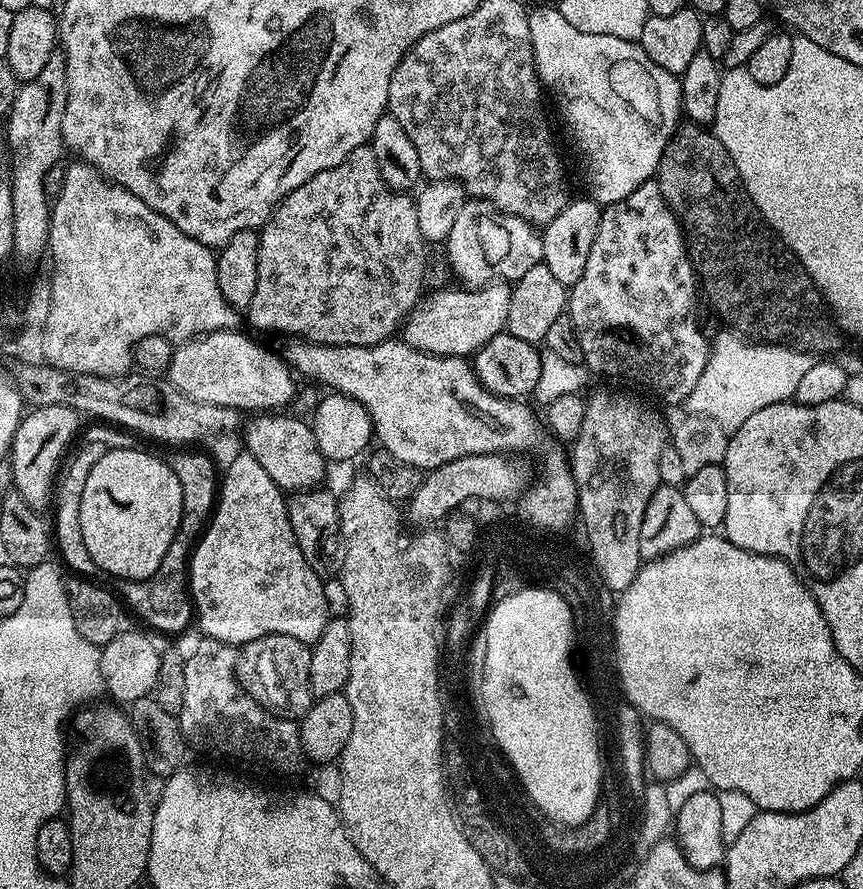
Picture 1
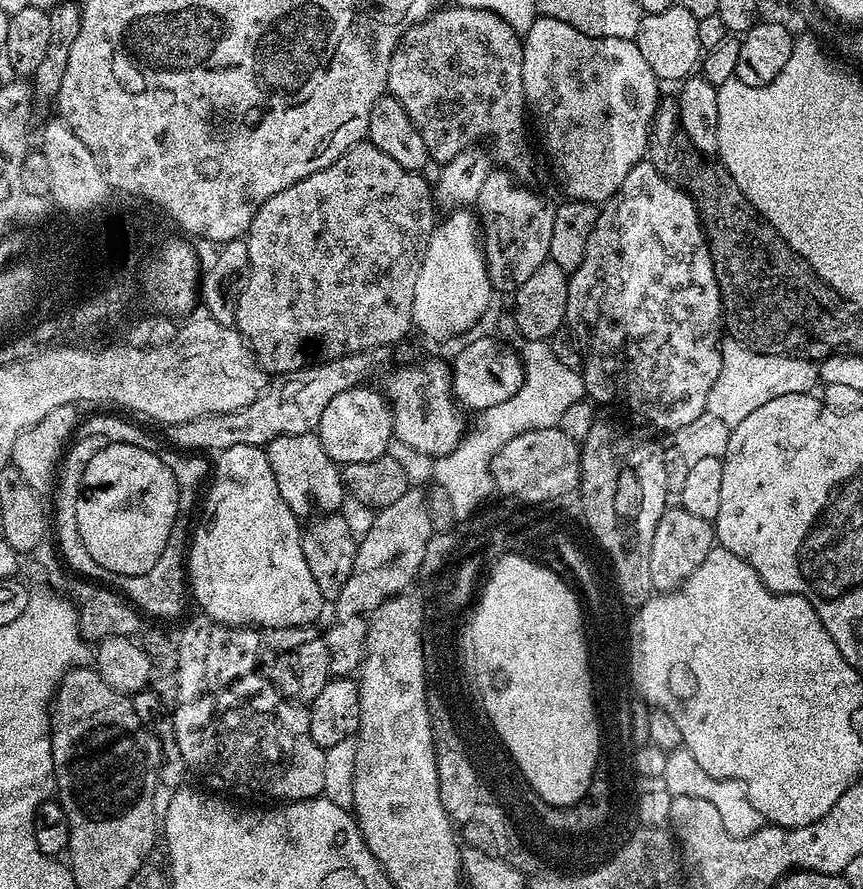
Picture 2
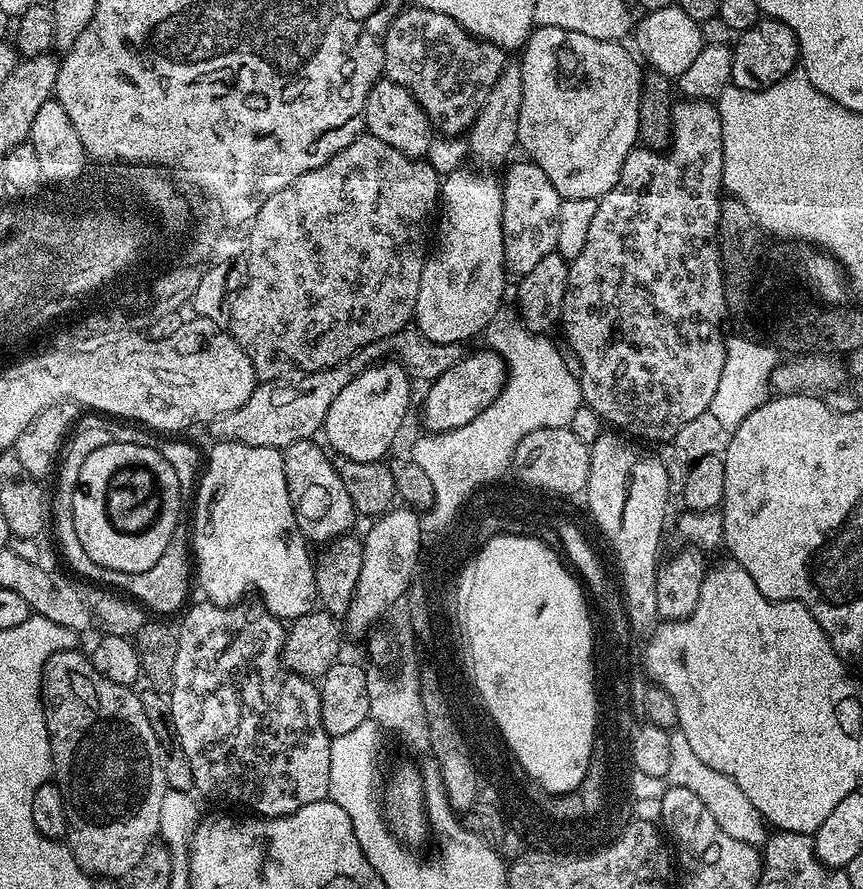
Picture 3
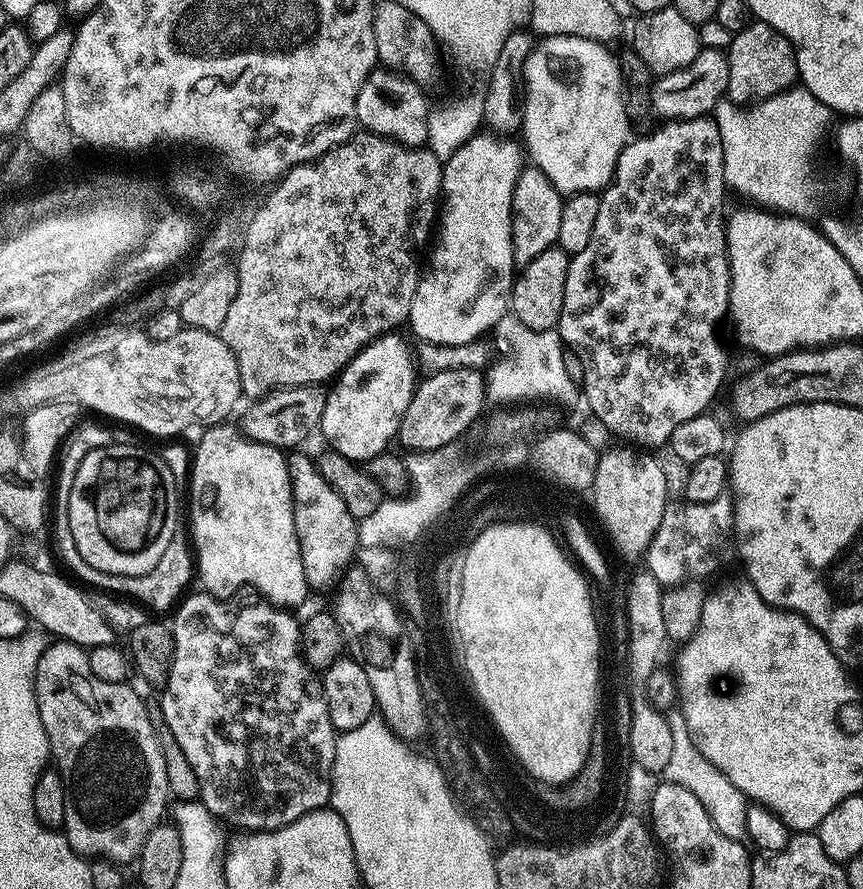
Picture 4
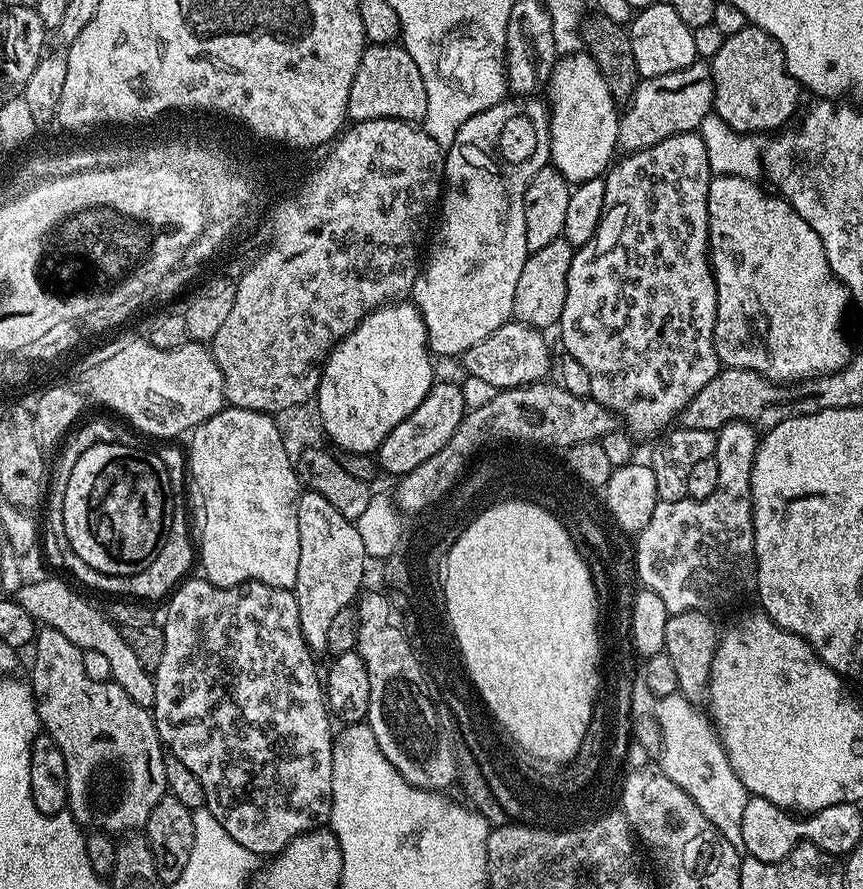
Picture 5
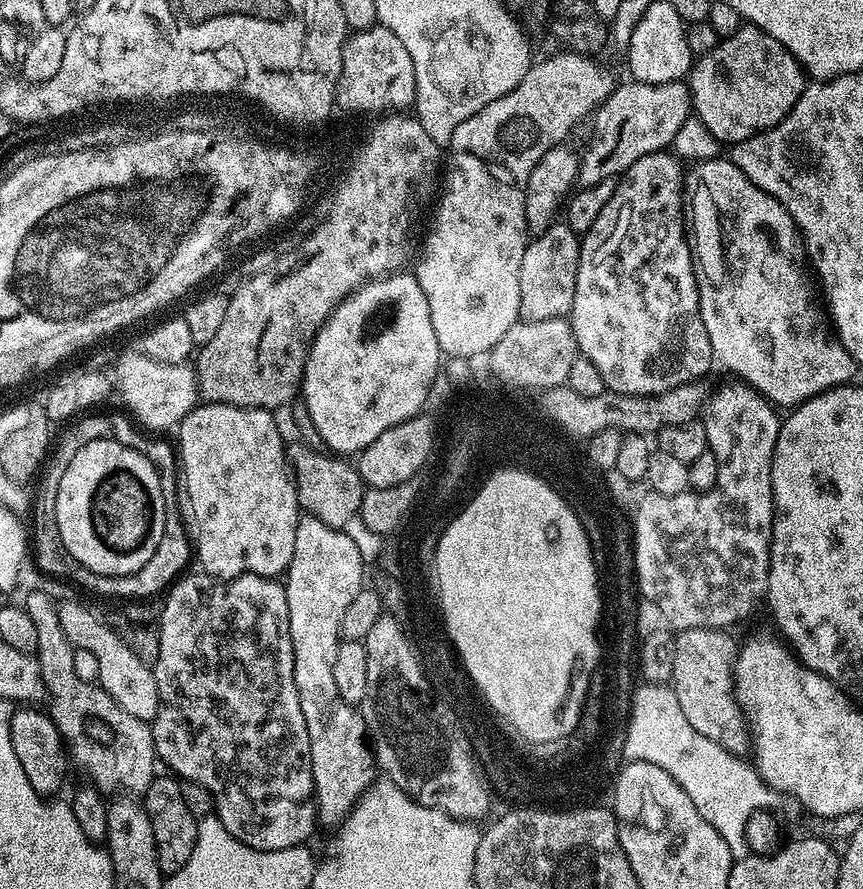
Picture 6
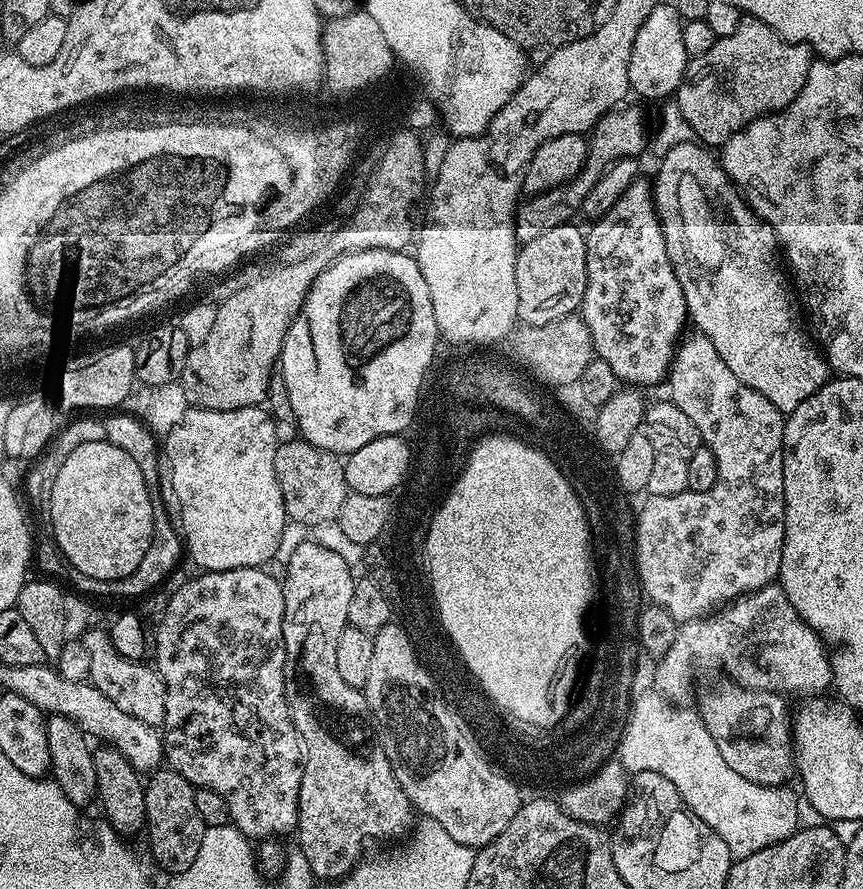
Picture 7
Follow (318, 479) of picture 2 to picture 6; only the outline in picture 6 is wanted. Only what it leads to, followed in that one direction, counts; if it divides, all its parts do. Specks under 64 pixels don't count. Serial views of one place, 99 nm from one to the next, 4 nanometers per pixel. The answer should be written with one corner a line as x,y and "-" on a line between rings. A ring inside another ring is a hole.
301,515
294,534
294,554
282,583
286,590
286,606
290,610
290,642
294,642
294,684
298,686
298,700
302,702
302,714
306,718
306,730
310,734
316,815
321,825
343,824
352,807
378,776
378,765
364,717
353,705
347,704
342,694
338,694
338,686
334,683
334,654
338,654
342,639
342,614
346,614
346,606
350,606
354,594
365,587
364,569
366,563
358,546
343,528
331,528
318,518

